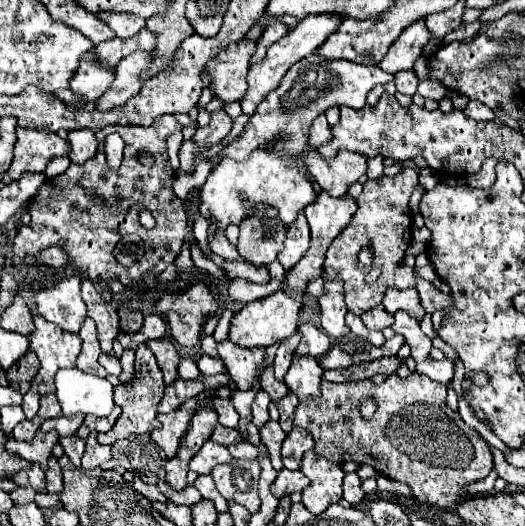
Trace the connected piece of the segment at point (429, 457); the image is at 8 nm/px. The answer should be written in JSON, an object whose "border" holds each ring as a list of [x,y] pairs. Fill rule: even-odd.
{"border":[[[414,372],[408,378],[388,376],[382,384],[374,384],[372,380],[346,384],[322,380],[320,390],[320,398],[314,398],[314,402],[298,404],[294,426],[308,430],[316,442],[314,450],[336,466],[342,466],[344,462],[356,462],[360,466],[368,464],[378,474],[408,484],[420,502],[442,508],[450,508],[452,504],[460,502],[464,496],[464,486],[486,478],[492,470],[492,454],[486,440],[476,430],[466,426],[460,414],[446,406],[446,386],[430,380],[426,374]],[[366,398],[376,400],[376,412],[370,420],[360,418],[360,402]]]}

